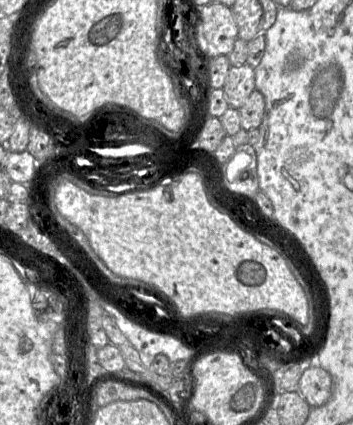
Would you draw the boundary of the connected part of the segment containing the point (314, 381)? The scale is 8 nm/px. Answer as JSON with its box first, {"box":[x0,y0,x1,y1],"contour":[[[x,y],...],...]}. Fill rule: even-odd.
{"box":[299,367,333,408],"contour":[[[322,367],[308,368],[300,378],[299,393],[311,408],[323,406],[333,393],[331,374]]]}

